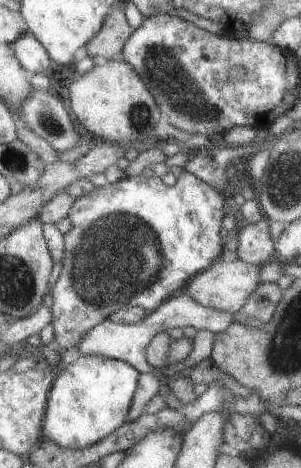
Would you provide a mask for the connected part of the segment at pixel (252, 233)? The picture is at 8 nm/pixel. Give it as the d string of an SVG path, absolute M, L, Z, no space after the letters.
M261 219L257 224L245 226L239 231L237 256L246 264L261 268L271 262L275 244L270 235L270 221Z

